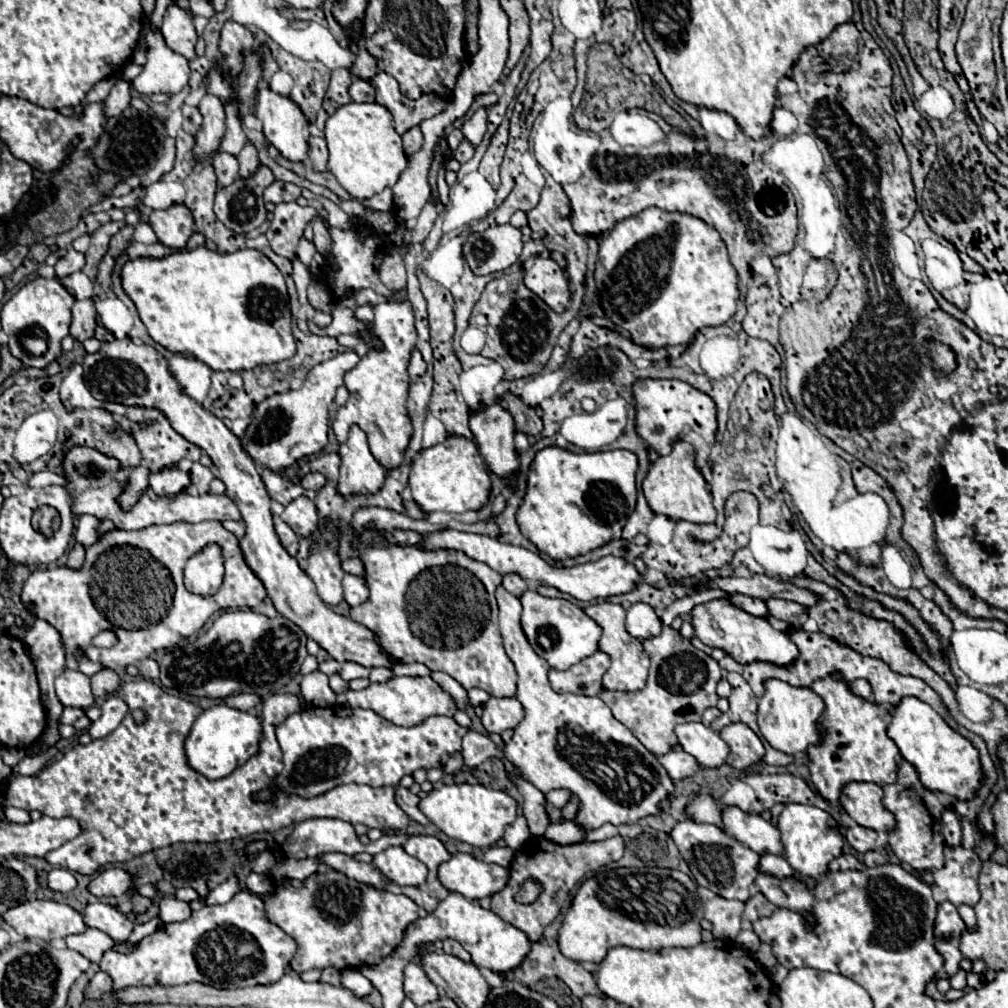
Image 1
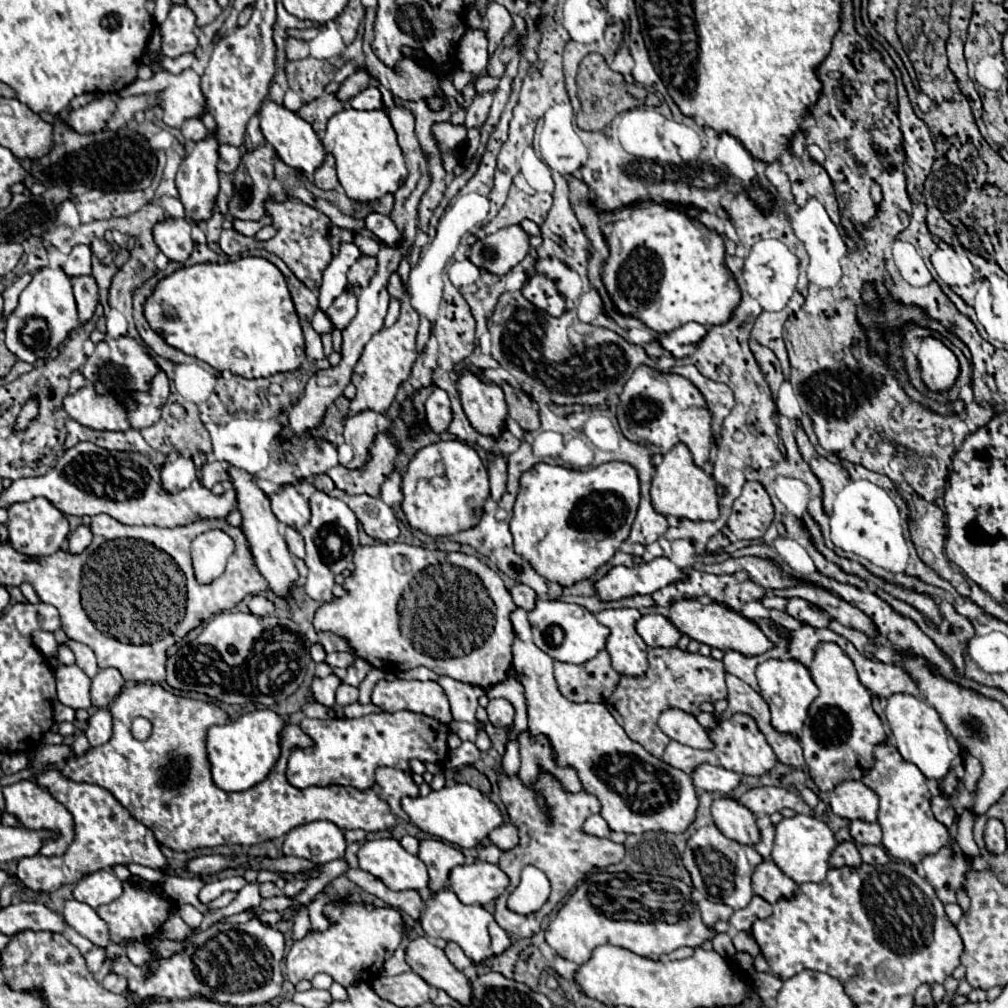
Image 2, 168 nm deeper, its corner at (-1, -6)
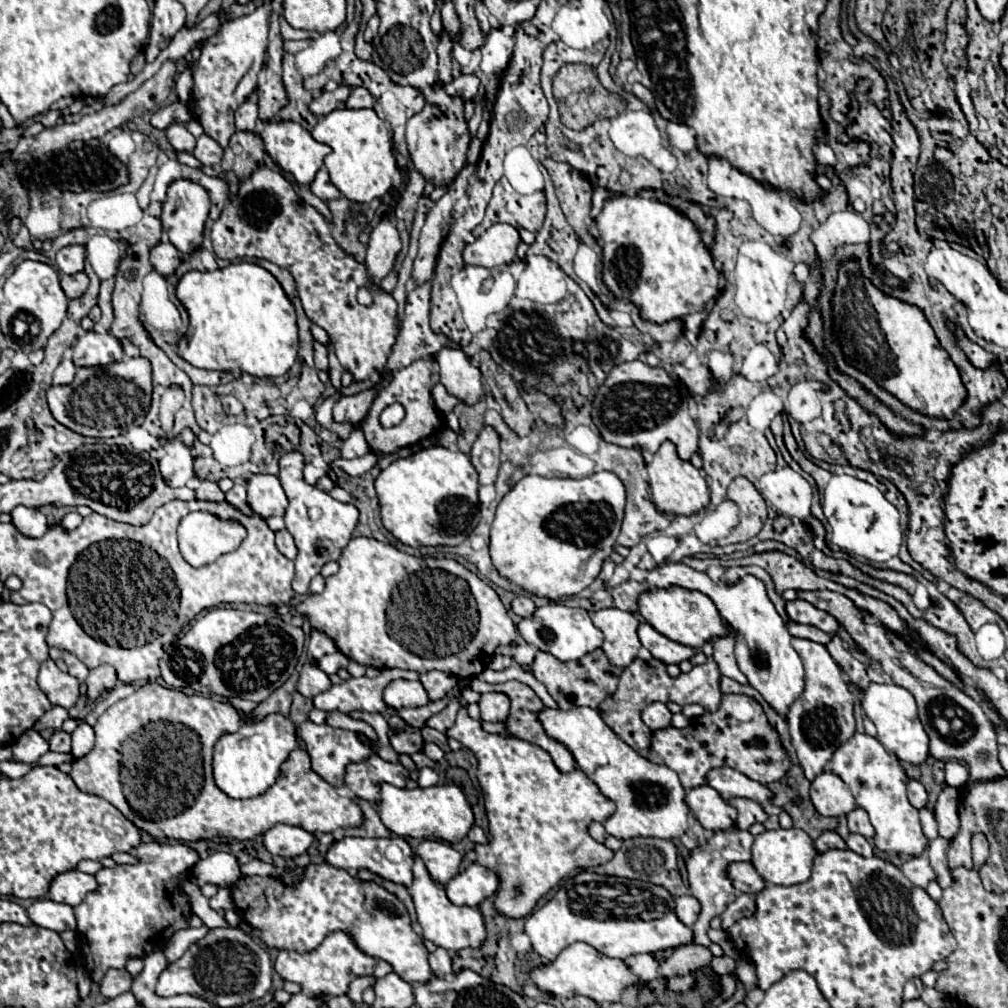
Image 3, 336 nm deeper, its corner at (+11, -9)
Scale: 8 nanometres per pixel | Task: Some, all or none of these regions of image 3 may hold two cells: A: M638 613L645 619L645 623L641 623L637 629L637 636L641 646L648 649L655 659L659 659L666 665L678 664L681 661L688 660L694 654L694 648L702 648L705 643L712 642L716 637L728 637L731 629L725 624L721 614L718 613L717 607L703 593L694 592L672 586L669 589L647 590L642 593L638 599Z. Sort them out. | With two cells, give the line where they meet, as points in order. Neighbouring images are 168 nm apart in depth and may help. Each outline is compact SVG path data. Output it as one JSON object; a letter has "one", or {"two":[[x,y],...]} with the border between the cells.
{"A":{"two":[[645,622],[648,622],[672,640],[687,644],[693,648]]}}

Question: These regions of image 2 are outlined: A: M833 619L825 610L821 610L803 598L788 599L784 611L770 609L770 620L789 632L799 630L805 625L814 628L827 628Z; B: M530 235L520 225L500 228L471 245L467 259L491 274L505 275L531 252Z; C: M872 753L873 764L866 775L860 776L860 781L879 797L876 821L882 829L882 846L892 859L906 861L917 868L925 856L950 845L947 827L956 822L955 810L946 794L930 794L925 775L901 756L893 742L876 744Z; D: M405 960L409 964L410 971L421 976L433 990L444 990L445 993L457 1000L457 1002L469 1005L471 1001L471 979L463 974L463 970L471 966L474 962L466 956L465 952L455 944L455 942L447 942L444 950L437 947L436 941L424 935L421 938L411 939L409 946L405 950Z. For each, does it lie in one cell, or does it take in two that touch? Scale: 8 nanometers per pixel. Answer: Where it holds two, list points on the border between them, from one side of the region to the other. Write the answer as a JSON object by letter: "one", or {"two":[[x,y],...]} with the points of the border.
{"A":{"two":[[784,610],[794,617],[805,624]]},"B":"one","C":{"two":[[931,795],[929,802],[932,814],[946,827]]},"D":{"two":[[444,950],[446,957],[462,971]]}}

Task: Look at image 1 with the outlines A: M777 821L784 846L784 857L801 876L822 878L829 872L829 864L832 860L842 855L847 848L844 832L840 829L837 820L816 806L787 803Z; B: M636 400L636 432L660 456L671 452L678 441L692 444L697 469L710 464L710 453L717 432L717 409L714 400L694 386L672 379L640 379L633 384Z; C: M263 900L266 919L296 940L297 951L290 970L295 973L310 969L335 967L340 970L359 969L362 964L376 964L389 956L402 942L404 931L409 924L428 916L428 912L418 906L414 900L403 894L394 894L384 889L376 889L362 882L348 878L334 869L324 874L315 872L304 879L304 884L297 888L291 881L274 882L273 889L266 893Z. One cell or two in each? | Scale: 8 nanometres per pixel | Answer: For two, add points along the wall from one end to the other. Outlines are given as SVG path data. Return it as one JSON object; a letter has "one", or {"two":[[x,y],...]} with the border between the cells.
{"A":"one","B":"one","C":"one"}

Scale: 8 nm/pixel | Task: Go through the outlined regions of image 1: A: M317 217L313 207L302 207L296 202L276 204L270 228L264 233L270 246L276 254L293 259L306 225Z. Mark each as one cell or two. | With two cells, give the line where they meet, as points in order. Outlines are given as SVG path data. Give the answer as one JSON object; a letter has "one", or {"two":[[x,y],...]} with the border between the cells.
{"A":"one"}

